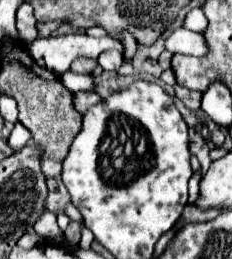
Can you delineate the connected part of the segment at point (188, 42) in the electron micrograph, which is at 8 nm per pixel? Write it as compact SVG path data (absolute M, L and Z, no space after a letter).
M178 28L166 38L166 50L170 50L172 54L198 56L198 52L208 50L208 44L204 40L204 34L192 32L188 28Z

